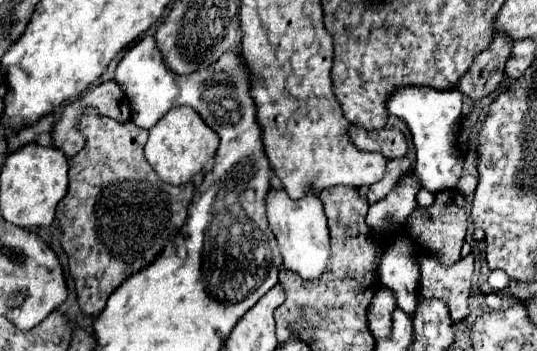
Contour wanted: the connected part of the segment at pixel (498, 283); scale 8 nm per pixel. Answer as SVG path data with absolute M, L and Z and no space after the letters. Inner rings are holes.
M496 269L496 271L492 271L492 273L490 273L490 277L488 277L488 283L490 283L492 291L502 291L502 289L506 289L506 287L508 287L510 279L508 279L508 275L506 275L504 271Z

